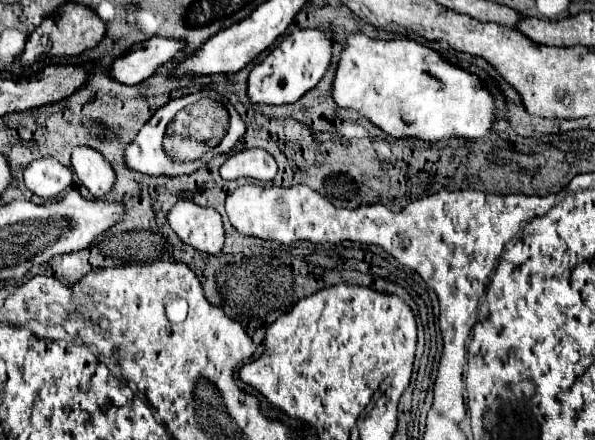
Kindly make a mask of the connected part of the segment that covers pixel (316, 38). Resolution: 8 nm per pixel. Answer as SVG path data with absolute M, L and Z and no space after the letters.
M321 27L321 29L301 29L291 31L269 55L263 63L259 63L251 75L249 75L249 99L253 103L267 103L267 105L283 105L283 103L295 103L301 99L307 91L311 91L327 73L333 57L333 29Z

